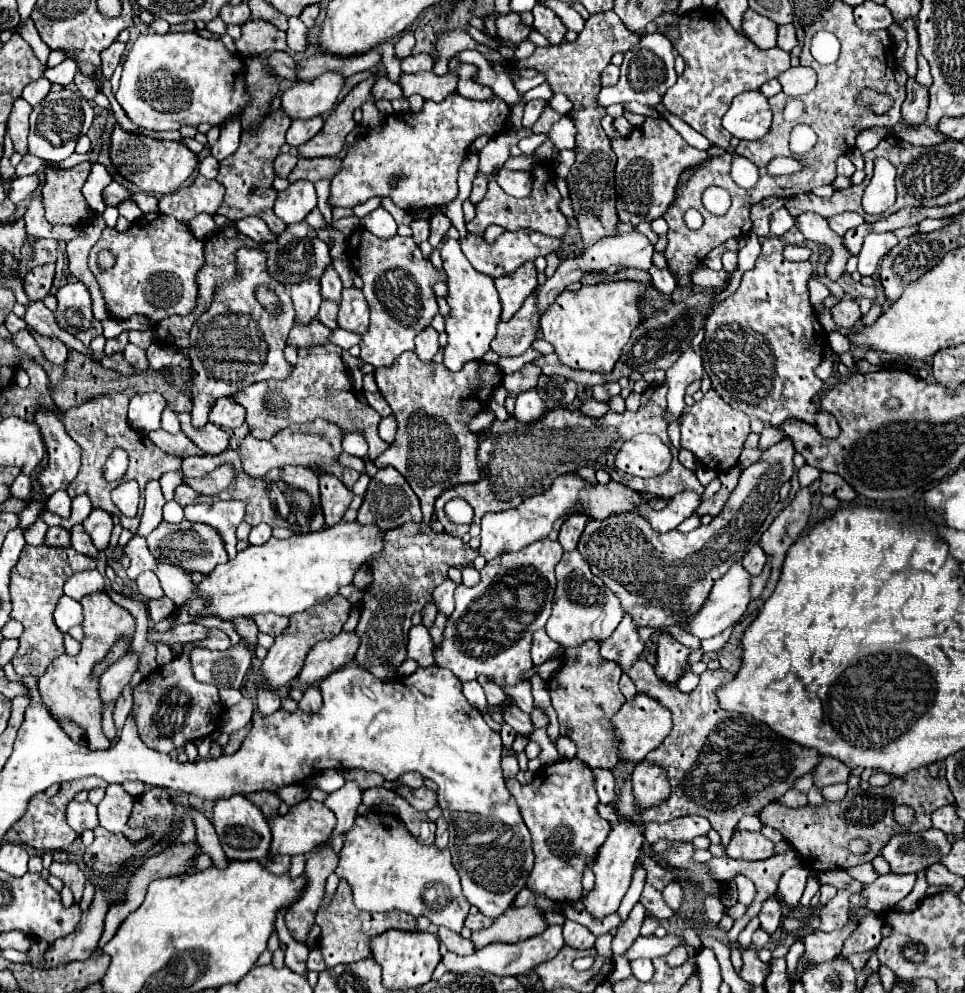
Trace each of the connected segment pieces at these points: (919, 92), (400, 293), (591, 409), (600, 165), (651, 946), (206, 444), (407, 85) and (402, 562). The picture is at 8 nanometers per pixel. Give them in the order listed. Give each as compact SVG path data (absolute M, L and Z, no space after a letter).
M915 77L907 79L907 99L901 107L903 123L907 125L921 125L927 117L927 103L929 103L929 89L919 85Z
M357 229L349 237L347 255L353 269L363 279L363 293L371 309L369 331L359 343L361 359L375 367L391 365L403 351L413 351L413 339L431 325L431 319L439 311L433 285L445 283L445 269L435 269L431 261L423 259L413 237L395 235L379 239L367 229Z
M591 399L591 401L583 403L579 411L581 411L581 415L585 415L585 417L599 419L599 417L603 417L603 415L609 411L609 407L607 407L607 403L601 403L601 401L595 401L595 399Z
M613 11L595 13L587 19L585 29L573 43L561 43L555 47L537 47L535 53L527 59L517 61L517 67L509 63L509 69L519 75L519 67L535 69L545 75L553 93L563 93L573 101L573 123L577 127L577 159L567 177L571 203L575 217L579 221L579 231L583 237L585 249L595 241L615 235L615 225L619 223L615 211L615 163L617 155L611 149L611 139L605 135L601 127L601 119L607 115L607 109L597 103L597 91L601 89L601 71L611 63L615 53L627 53L631 47L639 43L639 35L631 33L623 27L621 19Z
M651 935L651 937L637 937L633 941L633 945L627 949L627 953L623 955L627 961L639 959L639 957L647 957L647 959L655 959L655 957L665 957L675 945L679 945L679 937L675 935L665 935L663 939Z
M189 412L177 413L177 417L179 417L181 429L185 431L185 435L197 447L201 447L203 453L217 455L217 453L223 453L229 447L229 433L227 431L217 429L213 423L207 423L203 429L193 429Z
M455 55L449 61L449 73L447 75L435 75L433 71L419 71L419 73L411 73L411 75L401 75L401 89L405 93L405 97L419 93L423 99L431 99L431 101L441 101L447 95L451 95L453 91L457 91L457 69L459 69L461 61L459 55Z
M405 523L403 527L391 529L385 533L385 551L373 559L369 565L373 571L373 583L365 589L365 597L361 603L361 619L355 629L357 637L361 639L359 649L355 653L355 663L359 667L365 665L385 665L397 669L407 657L407 635L411 629L411 615L421 611L425 603L431 601L431 593L441 581L447 577L449 567L467 567L477 557L477 551L463 543L459 537L451 537L447 533L433 533L427 523Z

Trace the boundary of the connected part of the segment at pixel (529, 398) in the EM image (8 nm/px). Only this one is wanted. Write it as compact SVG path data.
M531 389L531 391L525 391L517 397L515 401L515 411L513 411L513 417L523 423L523 425L531 425L533 421L539 421L547 415L547 407L543 405L543 401L539 399L537 391Z

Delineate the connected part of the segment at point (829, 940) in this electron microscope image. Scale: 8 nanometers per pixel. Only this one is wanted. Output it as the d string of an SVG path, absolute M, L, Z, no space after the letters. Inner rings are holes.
M849 919L849 925L845 925L839 931L833 931L833 933L826 933L820 930L803 933L801 937L803 937L803 943L805 943L805 955L799 961L799 969L797 969L799 975L801 975L803 965L807 961L823 963L823 961L829 961L829 959L837 957L841 953L843 941L853 933L853 927L855 925L857 925L857 921L855 919Z

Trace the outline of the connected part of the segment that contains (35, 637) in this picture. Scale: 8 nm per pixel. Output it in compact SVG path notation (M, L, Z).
M25 545L21 551L21 557L17 565L11 569L11 619L17 619L23 623L25 631L19 637L19 649L15 657L11 659L17 675L33 675L35 679L41 677L49 669L49 663L65 653L63 647L63 631L57 631L57 625L53 623L53 611L57 607L57 601L63 597L63 583L77 571L93 569L95 561L87 555L77 553L73 547L49 547L39 545L31 547Z

